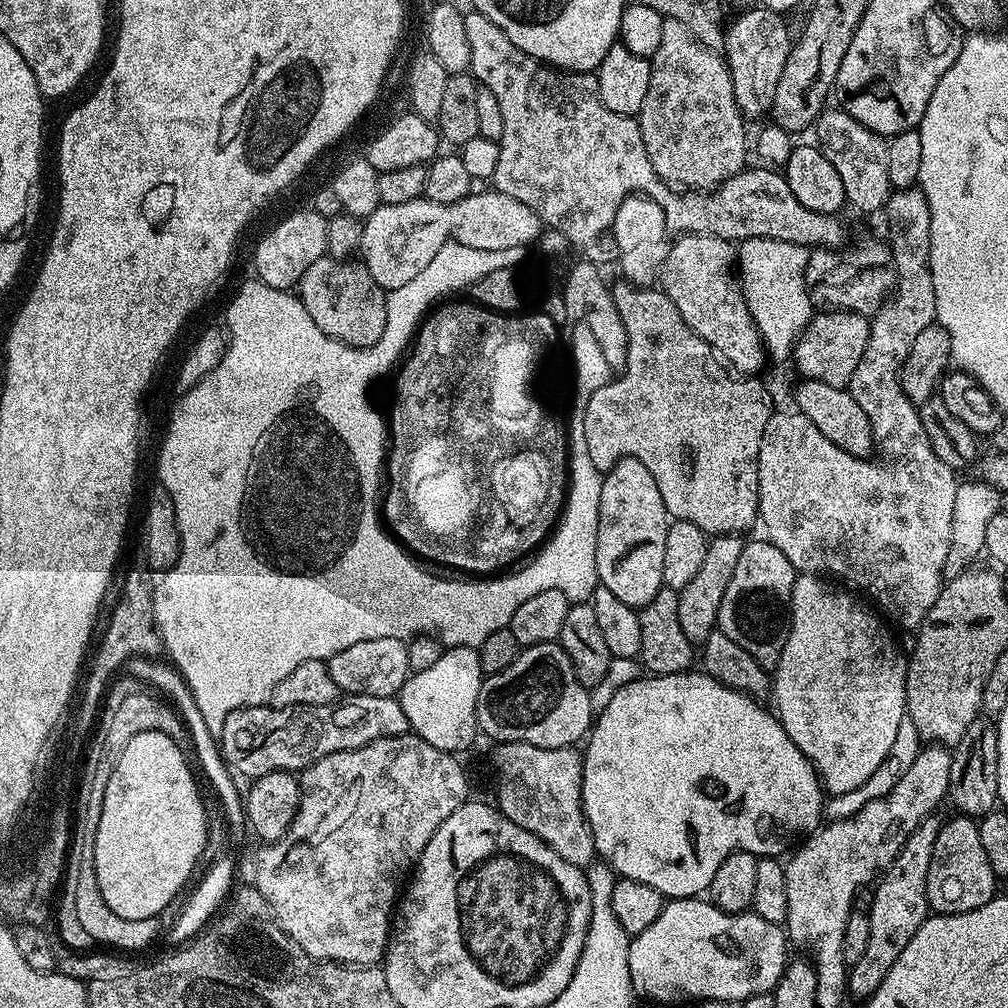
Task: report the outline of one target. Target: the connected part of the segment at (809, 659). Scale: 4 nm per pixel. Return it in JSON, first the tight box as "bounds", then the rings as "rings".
{"bounds":[770,574,908,797],"rings":[[[816,574],[796,577],[788,637],[782,658],[774,669],[770,696],[776,699],[774,712],[780,717],[780,725],[790,734],[794,746],[816,767],[823,791],[833,797],[858,790],[882,766],[886,754],[890,754],[898,726],[906,719],[908,660],[884,629],[881,617],[863,599],[855,600],[851,591],[843,592],[820,579],[824,578]]]}

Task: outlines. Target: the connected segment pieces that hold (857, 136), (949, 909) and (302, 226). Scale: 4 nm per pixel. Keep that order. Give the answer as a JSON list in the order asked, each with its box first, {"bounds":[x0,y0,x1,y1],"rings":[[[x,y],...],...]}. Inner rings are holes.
[{"bounds":[814,106,893,213],"rings":[[[840,106],[825,107],[814,125],[815,132],[815,143],[824,151],[826,158],[830,158],[830,166],[838,170],[838,178],[842,178],[845,201],[860,212],[879,213],[893,191],[890,174],[886,174],[887,139],[862,126],[862,122],[855,120]]]},{"bounds":[926,814,998,916],"rings":[[[963,814],[953,817],[953,820],[945,819],[940,825],[926,877],[929,909],[941,916],[978,910],[978,906],[990,902],[998,892],[998,878],[986,858],[986,850],[982,850],[977,821]]]},{"bounds":[255,210,328,290],"rings":[[[314,210],[292,212],[285,220],[280,220],[256,244],[255,275],[266,286],[292,290],[299,285],[302,274],[320,256],[328,251],[328,220]]]}]

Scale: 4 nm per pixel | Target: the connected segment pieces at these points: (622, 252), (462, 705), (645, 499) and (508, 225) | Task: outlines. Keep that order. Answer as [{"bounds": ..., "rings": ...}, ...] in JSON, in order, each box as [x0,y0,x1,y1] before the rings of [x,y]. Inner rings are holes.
[{"bounds":[610,194,670,286],"rings":[[[633,194],[622,202],[612,223],[610,235],[616,240],[616,260],[625,281],[637,286],[652,286],[657,283],[660,268],[668,257],[670,237],[666,230],[664,208],[658,206],[651,196]]]},{"bounds":[398,646,481,752],"rings":[[[455,646],[445,650],[436,665],[411,673],[398,697],[409,729],[440,752],[466,751],[478,737],[476,703],[481,679],[479,651]]]},{"bounds":[596,456,670,609],"rings":[[[624,456],[609,472],[603,473],[598,502],[598,538],[596,539],[596,578],[599,587],[610,590],[626,606],[642,609],[664,587],[662,561],[666,559],[666,530],[670,517],[658,494],[654,474],[638,462]]]},{"bounds":[359,190,542,290],"rings":[[[476,190],[453,204],[439,204],[423,198],[414,202],[402,202],[398,206],[381,204],[363,223],[364,233],[359,249],[364,254],[362,263],[370,270],[374,282],[378,282],[378,286],[385,290],[406,286],[414,274],[422,274],[422,270],[430,266],[434,254],[438,254],[438,250],[442,250],[442,246],[451,240],[462,246],[474,246],[474,250],[514,250],[527,249],[528,244],[535,245],[542,233],[542,221],[534,210],[530,210],[530,206],[518,202],[518,198],[510,198],[510,194],[495,190]]]}]

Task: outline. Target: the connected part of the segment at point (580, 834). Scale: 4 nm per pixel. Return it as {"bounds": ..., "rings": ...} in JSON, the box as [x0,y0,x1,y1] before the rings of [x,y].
{"bounds":[492,742,597,869],"rings":[[[500,742],[495,747],[492,768],[496,771],[495,803],[500,811],[510,822],[542,838],[563,860],[587,869],[597,854],[582,802],[583,755],[575,747],[539,748],[522,742]]]}

